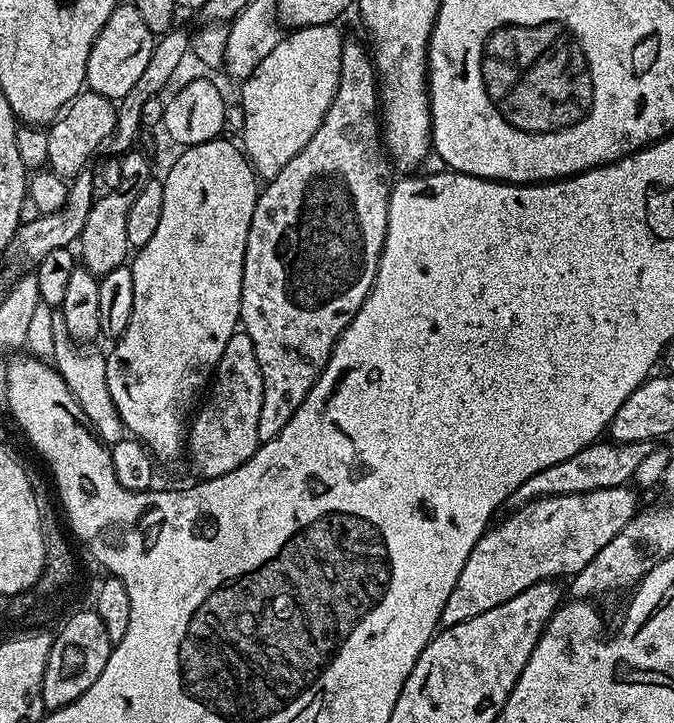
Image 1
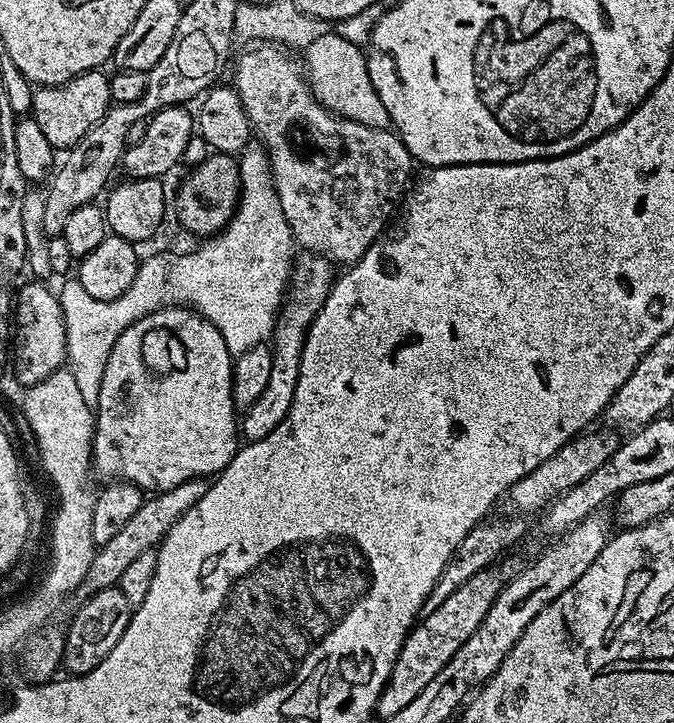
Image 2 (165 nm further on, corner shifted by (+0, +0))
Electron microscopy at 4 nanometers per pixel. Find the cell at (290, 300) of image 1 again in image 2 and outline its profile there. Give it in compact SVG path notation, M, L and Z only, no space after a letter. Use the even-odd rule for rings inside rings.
M301 251L295 257L290 284L286 299L276 317L276 329L270 337L272 350L272 365L270 366L270 379L266 382L266 390L254 406L250 406L242 416L242 436L245 441L251 442L266 438L286 418L290 406L294 402L294 390L298 386L300 373L300 355L304 349L304 340L308 337L308 327L312 319L322 310L326 298L330 294L334 283L334 265L324 256L317 256L315 252Z

